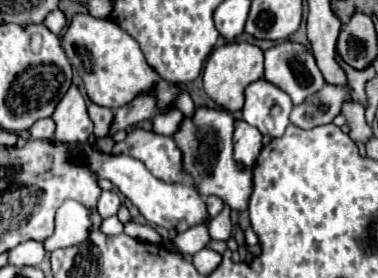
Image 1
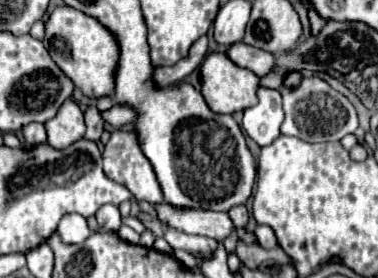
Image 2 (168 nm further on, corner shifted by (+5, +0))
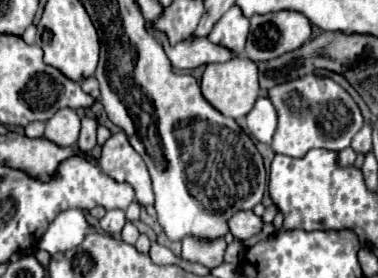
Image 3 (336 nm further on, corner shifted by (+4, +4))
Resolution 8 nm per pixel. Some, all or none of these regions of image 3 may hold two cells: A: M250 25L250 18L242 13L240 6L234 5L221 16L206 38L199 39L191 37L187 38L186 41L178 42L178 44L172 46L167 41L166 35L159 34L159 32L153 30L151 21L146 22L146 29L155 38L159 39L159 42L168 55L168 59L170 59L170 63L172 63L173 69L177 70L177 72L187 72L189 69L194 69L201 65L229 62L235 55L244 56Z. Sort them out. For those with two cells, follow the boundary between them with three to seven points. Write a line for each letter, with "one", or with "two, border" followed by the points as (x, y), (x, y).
A: two, border (206, 37), (215, 43), (231, 49), (235, 54)

